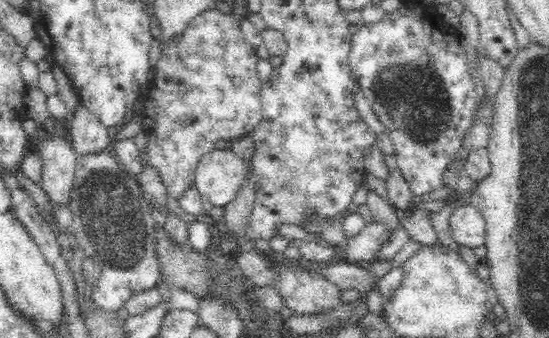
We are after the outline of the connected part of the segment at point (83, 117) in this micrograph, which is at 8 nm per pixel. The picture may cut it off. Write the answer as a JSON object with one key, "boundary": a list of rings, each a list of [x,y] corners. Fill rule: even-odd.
{"boundary":[[[82,104],[65,123],[65,134],[77,158],[88,154],[100,154],[102,150],[112,147],[112,130],[104,127],[98,118],[90,115]]]}

